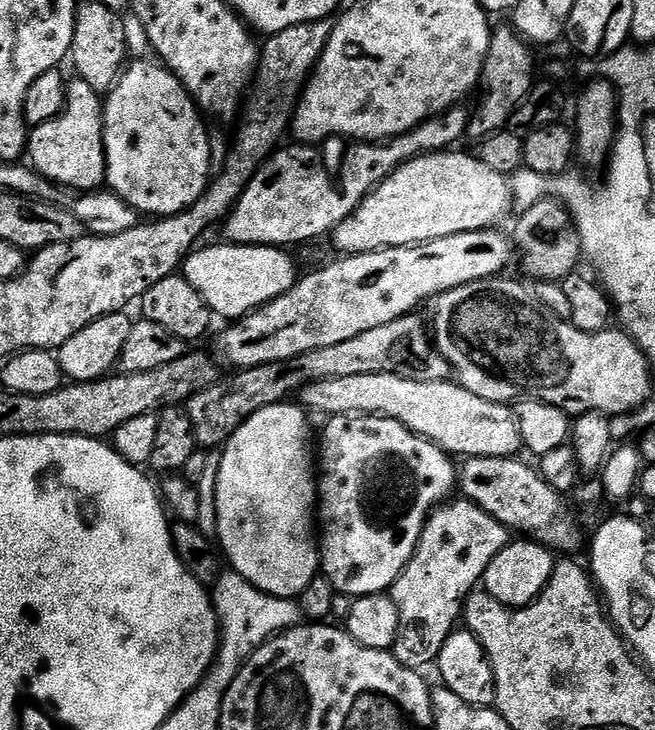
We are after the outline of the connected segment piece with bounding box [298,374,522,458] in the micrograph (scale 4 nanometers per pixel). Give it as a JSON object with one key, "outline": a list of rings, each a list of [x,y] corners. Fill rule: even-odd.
{"outline":[[[353,374],[351,378],[326,378],[322,382],[307,384],[298,393],[298,400],[309,413],[321,412],[324,418],[333,416],[385,416],[400,422],[414,434],[438,445],[443,452],[456,458],[474,456],[511,456],[521,451],[520,431],[515,411],[509,405],[486,402],[478,394],[470,394],[462,385],[451,379],[438,382],[418,382],[398,374]]]}

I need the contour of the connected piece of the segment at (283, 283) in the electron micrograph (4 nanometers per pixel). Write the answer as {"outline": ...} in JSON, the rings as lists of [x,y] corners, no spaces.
{"outline":[[[219,243],[213,248],[201,247],[193,251],[182,265],[183,276],[190,282],[190,286],[194,286],[194,290],[198,290],[198,294],[202,294],[202,298],[208,303],[208,309],[217,317],[225,316],[225,321],[235,322],[241,316],[247,316],[249,312],[255,312],[263,304],[286,294],[296,285],[298,279],[296,264],[287,256],[289,253],[285,249],[265,248],[254,244]]]}

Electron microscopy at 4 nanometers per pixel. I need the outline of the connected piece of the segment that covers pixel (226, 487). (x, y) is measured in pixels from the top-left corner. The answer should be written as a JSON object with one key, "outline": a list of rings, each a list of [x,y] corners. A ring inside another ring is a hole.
{"outline":[[[299,403],[271,404],[250,417],[219,453],[220,469],[216,472],[219,547],[235,571],[271,596],[299,597],[321,571],[318,540],[314,535],[314,501],[318,488],[314,483],[314,452],[308,449],[307,418]]]}

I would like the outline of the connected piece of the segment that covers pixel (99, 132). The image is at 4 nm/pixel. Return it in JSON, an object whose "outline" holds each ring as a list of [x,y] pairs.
{"outline":[[[79,78],[69,79],[64,93],[64,108],[50,122],[31,129],[26,152],[29,157],[32,155],[31,167],[61,189],[77,188],[75,191],[80,194],[97,191],[108,174],[101,93],[90,90],[87,82]]]}

